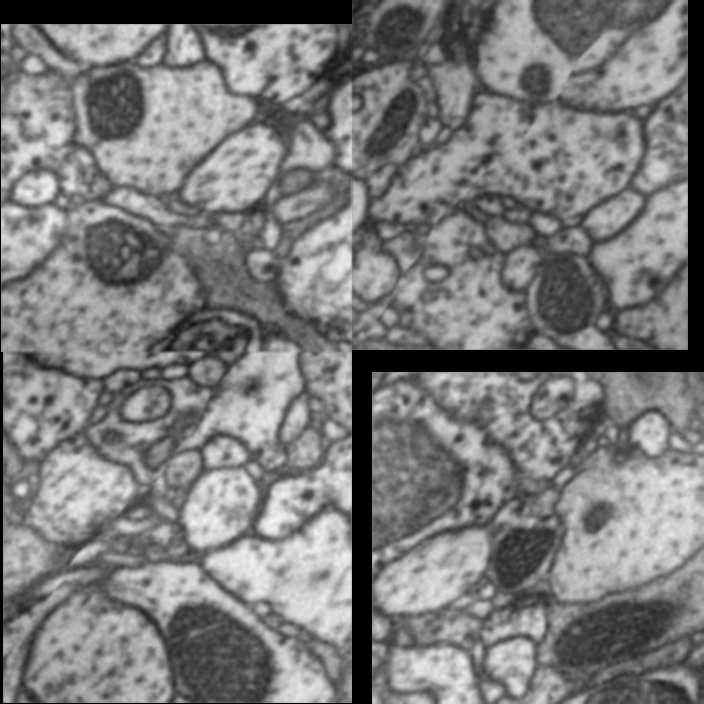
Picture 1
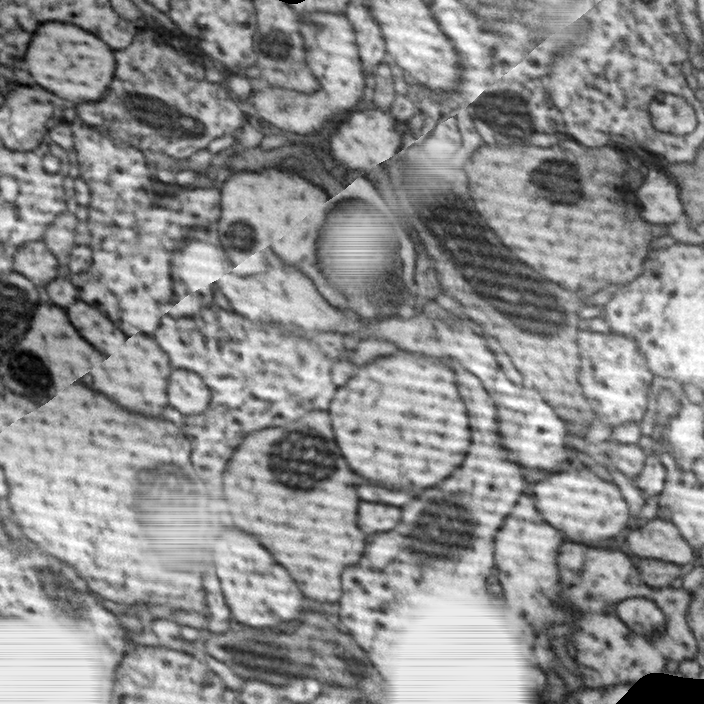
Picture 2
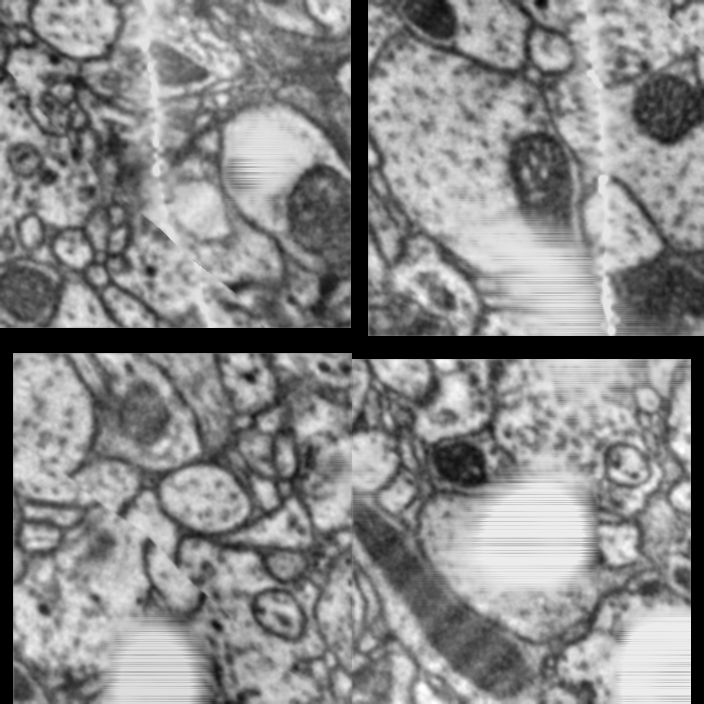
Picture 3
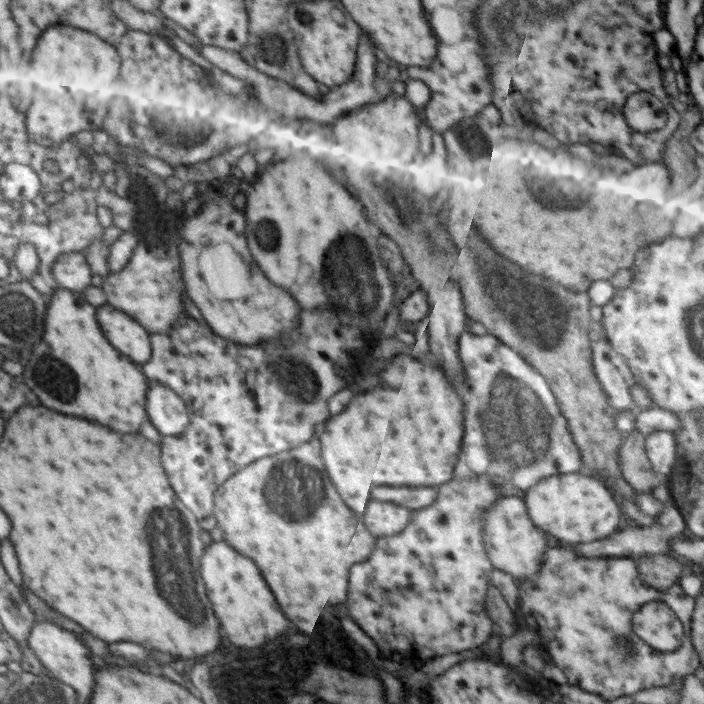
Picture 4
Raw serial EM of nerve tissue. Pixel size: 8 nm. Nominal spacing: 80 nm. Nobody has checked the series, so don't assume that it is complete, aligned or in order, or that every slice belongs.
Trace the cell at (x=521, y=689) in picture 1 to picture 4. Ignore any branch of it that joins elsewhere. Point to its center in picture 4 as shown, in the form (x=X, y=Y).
(x=386, y=135)

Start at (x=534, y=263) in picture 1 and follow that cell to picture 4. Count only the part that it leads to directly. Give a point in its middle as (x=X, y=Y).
(x=73, y=273)

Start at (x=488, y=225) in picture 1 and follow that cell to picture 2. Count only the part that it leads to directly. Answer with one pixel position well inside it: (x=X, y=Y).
(x=60, y=239)

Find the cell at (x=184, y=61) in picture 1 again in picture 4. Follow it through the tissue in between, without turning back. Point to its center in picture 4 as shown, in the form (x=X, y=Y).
(x=385, y=520)

